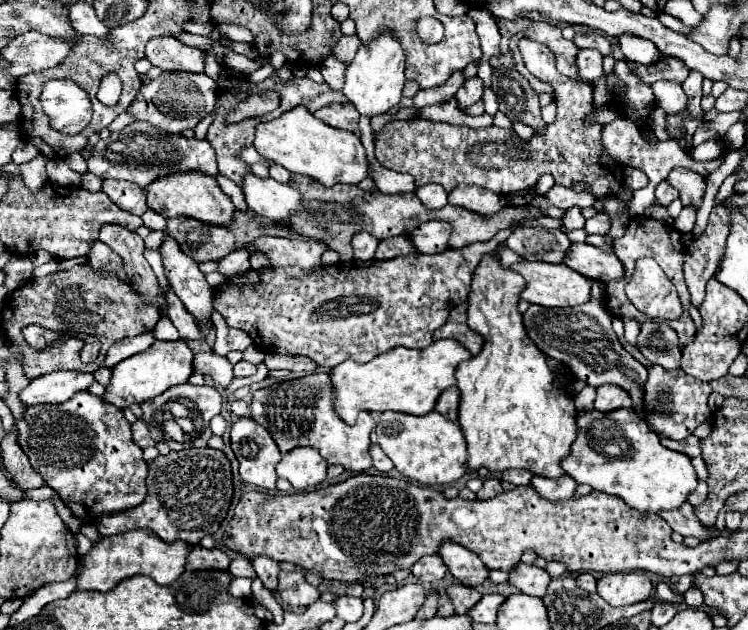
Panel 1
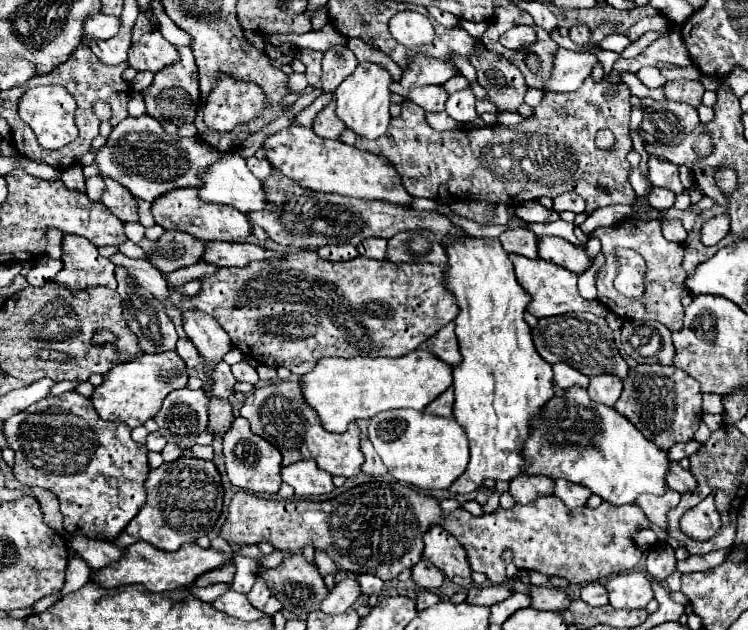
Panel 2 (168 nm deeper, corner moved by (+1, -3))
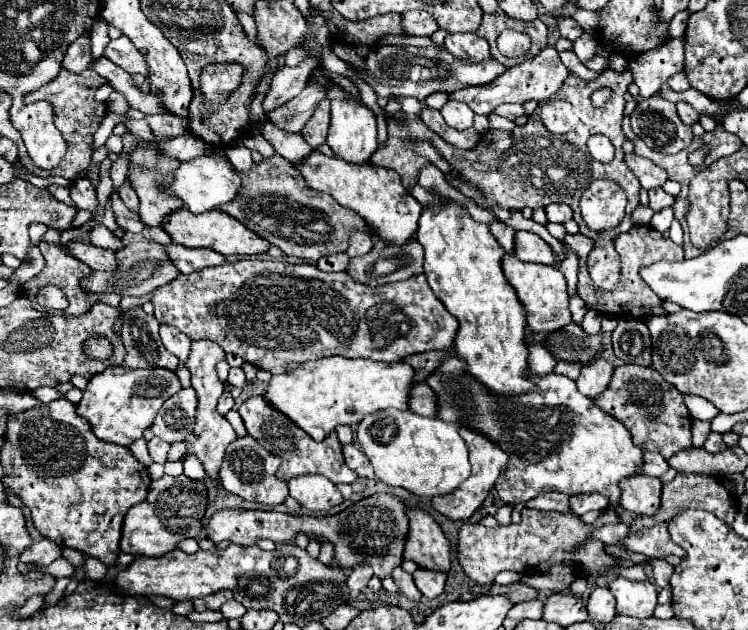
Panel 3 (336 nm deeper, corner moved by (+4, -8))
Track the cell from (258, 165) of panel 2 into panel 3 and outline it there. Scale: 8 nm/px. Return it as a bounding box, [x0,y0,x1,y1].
[225,143,253,173]

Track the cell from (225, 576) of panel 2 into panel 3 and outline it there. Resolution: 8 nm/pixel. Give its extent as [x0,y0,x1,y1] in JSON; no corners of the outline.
[193,591,233,611]

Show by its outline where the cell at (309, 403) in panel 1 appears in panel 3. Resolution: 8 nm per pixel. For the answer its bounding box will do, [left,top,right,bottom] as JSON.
[237,395,357,485]

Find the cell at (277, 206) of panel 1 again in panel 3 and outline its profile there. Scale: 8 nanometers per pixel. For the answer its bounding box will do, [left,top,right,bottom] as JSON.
[167,155,241,213]

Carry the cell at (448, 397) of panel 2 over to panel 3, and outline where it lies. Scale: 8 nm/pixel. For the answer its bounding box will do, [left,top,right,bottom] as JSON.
[409,383,439,417]

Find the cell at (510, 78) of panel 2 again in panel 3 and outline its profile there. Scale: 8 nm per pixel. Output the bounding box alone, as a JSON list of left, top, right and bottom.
[445,33,493,61]

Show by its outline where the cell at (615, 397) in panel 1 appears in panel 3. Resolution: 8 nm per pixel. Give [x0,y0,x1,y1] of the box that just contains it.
[577,359,613,399]

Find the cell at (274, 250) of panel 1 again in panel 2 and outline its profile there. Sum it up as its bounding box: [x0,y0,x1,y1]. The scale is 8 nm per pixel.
[202,242,282,266]

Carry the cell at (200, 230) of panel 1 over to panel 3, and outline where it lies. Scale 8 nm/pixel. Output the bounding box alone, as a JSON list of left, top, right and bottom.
[81,241,179,295]

